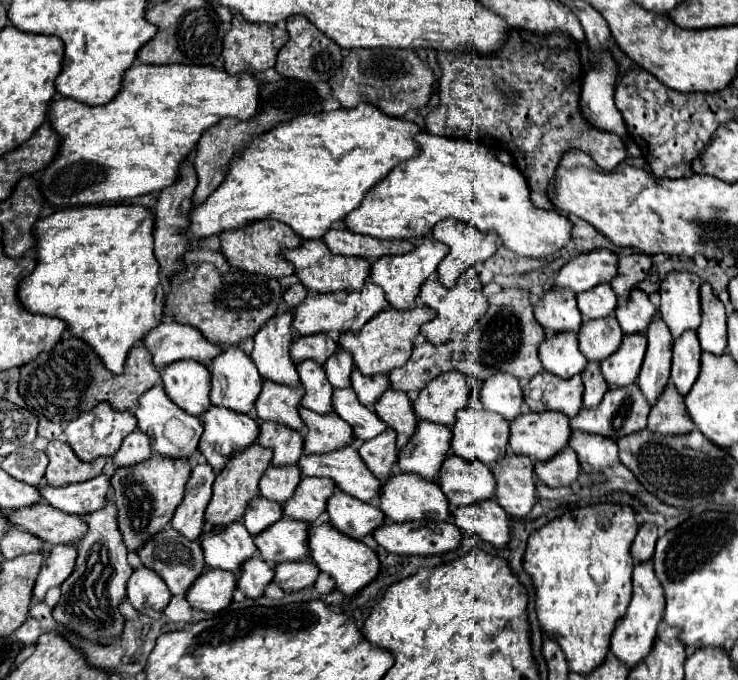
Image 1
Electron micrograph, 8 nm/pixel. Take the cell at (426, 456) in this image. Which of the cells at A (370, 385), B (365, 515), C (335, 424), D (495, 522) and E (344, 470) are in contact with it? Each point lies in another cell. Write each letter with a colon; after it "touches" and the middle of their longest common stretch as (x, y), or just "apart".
A: apart
B: apart
C: apart
D: apart
E: apart

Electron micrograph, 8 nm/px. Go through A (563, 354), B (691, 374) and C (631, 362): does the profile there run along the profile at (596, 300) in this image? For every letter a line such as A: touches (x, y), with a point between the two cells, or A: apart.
A: apart
B: apart
C: apart

